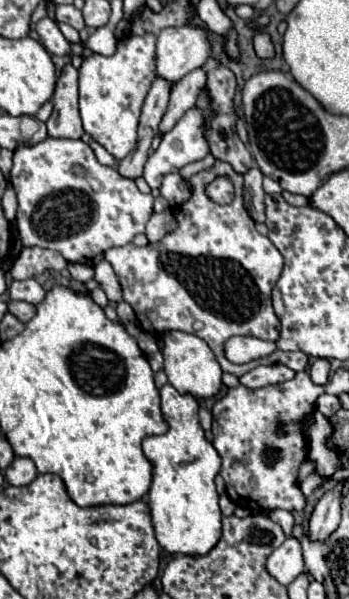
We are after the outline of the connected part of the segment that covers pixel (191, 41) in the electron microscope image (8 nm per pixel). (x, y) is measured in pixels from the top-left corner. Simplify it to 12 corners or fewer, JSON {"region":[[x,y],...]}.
{"region":[[203,29],[157,35],[155,73],[175,85],[211,49]]}

